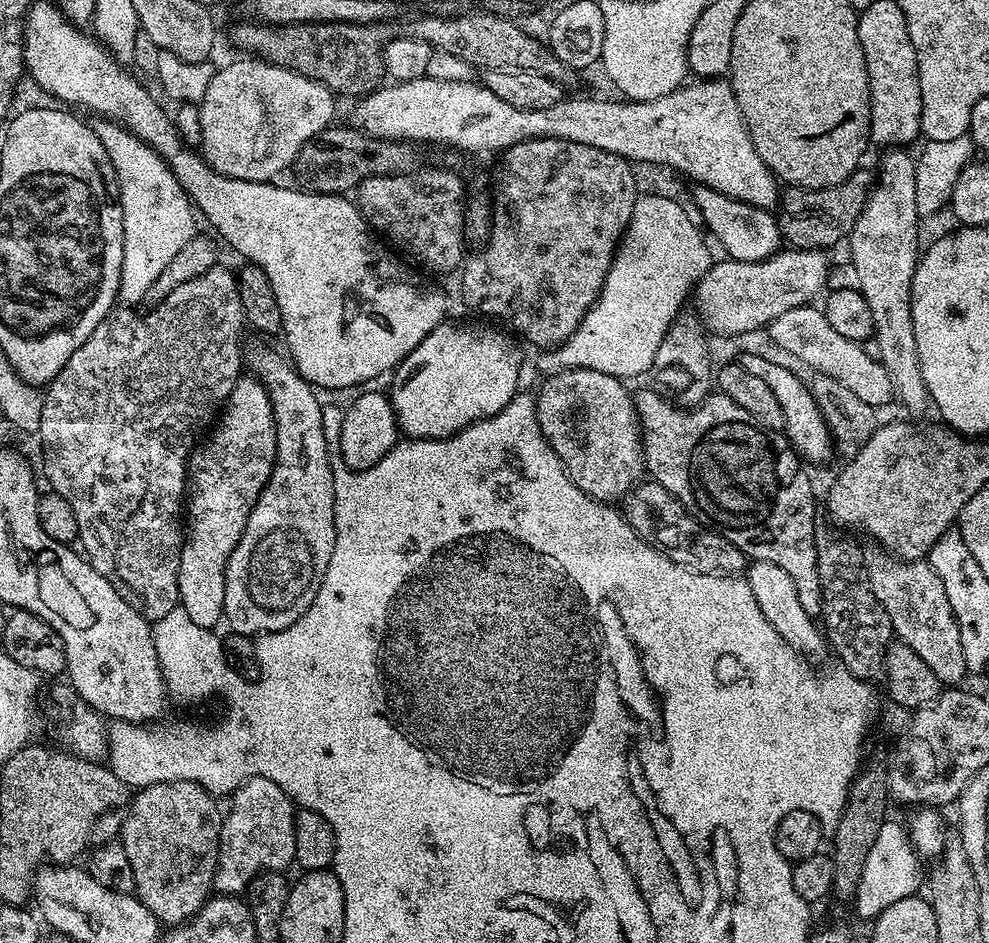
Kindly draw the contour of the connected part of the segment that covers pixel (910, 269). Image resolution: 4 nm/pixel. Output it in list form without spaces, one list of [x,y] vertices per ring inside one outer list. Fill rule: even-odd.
[[[888,150],[883,155],[880,176],[878,172],[866,206],[852,228],[852,235],[847,237],[846,245],[852,251],[855,287],[866,298],[866,306],[870,306],[875,355],[890,374],[898,404],[900,400],[910,415],[920,416],[930,408],[930,397],[922,378],[912,317],[914,270],[922,255],[919,228],[922,217],[915,204],[917,161],[908,150]]]

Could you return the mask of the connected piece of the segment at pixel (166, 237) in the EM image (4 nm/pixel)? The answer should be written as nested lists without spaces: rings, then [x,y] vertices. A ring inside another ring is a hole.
[[[157,153],[146,154],[142,160],[132,160],[132,168],[117,170],[116,180],[120,183],[124,219],[119,299],[125,305],[136,306],[145,299],[151,283],[170,264],[174,254],[196,235],[198,216],[178,178],[174,178],[167,162]]]

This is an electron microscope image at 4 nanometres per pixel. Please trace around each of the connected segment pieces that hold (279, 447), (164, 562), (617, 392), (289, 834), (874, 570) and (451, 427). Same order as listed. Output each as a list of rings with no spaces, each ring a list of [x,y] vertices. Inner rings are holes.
[[[252,348],[246,352],[247,367],[248,364],[252,367],[249,368],[251,375],[259,378],[268,392],[276,423],[274,470],[254,510],[250,510],[246,530],[242,530],[242,538],[238,546],[234,546],[234,554],[230,554],[226,566],[224,620],[234,631],[249,638],[282,630],[306,614],[324,580],[336,537],[334,474],[322,426],[322,400],[316,397],[317,389],[301,378],[289,357],[283,351],[280,352],[272,348]]]
[[[217,266],[207,270],[204,274],[199,274],[196,278],[191,278],[184,285],[178,286],[177,289],[166,296],[166,298],[158,304],[153,304],[147,309],[149,312],[145,316],[139,316],[136,310],[128,306],[116,306],[112,311],[106,314],[106,318],[102,318],[102,322],[98,322],[98,326],[94,326],[94,334],[90,334],[90,338],[86,338],[86,342],[82,342],[82,346],[78,346],[78,350],[74,350],[74,354],[70,354],[70,362],[66,362],[66,366],[62,366],[62,370],[52,383],[47,385],[46,391],[43,393],[44,405],[42,406],[42,422],[40,423],[40,431],[38,439],[44,447],[44,476],[48,479],[47,487],[51,491],[62,494],[62,498],[66,498],[66,502],[70,502],[70,506],[74,506],[74,518],[78,518],[78,544],[82,549],[83,555],[94,566],[94,570],[98,570],[98,574],[102,574],[102,578],[106,578],[106,582],[110,582],[110,586],[114,586],[114,590],[118,590],[118,594],[122,594],[122,598],[126,598],[126,602],[130,602],[130,606],[134,606],[134,610],[138,610],[150,622],[155,622],[166,618],[166,614],[170,614],[170,610],[174,610],[180,603],[180,591],[178,590],[178,570],[180,569],[180,555],[184,549],[186,539],[186,524],[182,519],[184,508],[182,500],[186,496],[186,477],[188,475],[188,458],[192,455],[193,448],[197,447],[198,439],[196,435],[207,429],[213,423],[214,417],[221,411],[222,405],[227,401],[229,394],[234,390],[234,386],[239,382],[242,375],[242,348],[240,352],[240,339],[244,336],[244,328],[246,329],[246,321],[244,319],[244,311],[242,310],[242,298],[238,298],[238,286],[236,285],[236,277],[233,269]]]
[[[566,368],[559,374],[560,376],[552,376],[540,388],[540,393],[535,393],[536,401],[536,417],[538,418],[538,426],[542,430],[542,434],[546,438],[546,442],[558,454],[558,458],[563,462],[564,467],[568,470],[568,477],[577,484],[584,493],[592,497],[593,500],[601,502],[616,502],[628,495],[637,484],[641,483],[642,477],[645,475],[646,467],[644,464],[644,441],[640,431],[640,420],[636,416],[636,407],[632,405],[633,393],[628,392],[628,388],[623,379],[618,376],[611,376],[605,372],[599,372],[593,368]]]
[[[265,776],[252,777],[241,788],[231,793],[231,800],[232,805],[226,808],[220,825],[220,858],[214,885],[215,891],[225,896],[247,893],[248,884],[260,872],[284,872],[296,864],[294,826],[298,808],[282,786],[270,782]]]
[[[876,550],[873,556],[867,557],[866,564],[874,598],[878,598],[882,610],[890,614],[892,631],[898,640],[910,646],[930,666],[941,685],[959,685],[959,680],[969,675],[966,654],[962,654],[962,634],[950,598],[946,598],[946,586],[942,586],[942,578],[938,578],[931,563],[924,560],[893,562],[883,551]]]
[[[451,322],[430,330],[430,334],[426,334],[426,338],[422,338],[422,342],[418,342],[418,346],[414,346],[414,350],[410,350],[410,354],[406,354],[404,361],[391,373],[390,399],[397,429],[413,440],[445,440],[474,422],[498,414],[498,410],[502,410],[521,391],[520,371],[524,368],[524,356],[516,345],[517,337],[504,332],[487,328],[484,324]]]

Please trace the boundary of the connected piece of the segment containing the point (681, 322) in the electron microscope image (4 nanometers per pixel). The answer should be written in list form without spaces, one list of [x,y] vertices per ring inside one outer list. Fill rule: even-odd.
[[[681,310],[662,338],[662,346],[658,346],[658,354],[650,369],[651,387],[655,388],[660,396],[680,406],[695,406],[700,401],[708,399],[714,388],[714,368],[712,372],[708,339],[709,333],[700,321],[699,315],[692,310]]]

